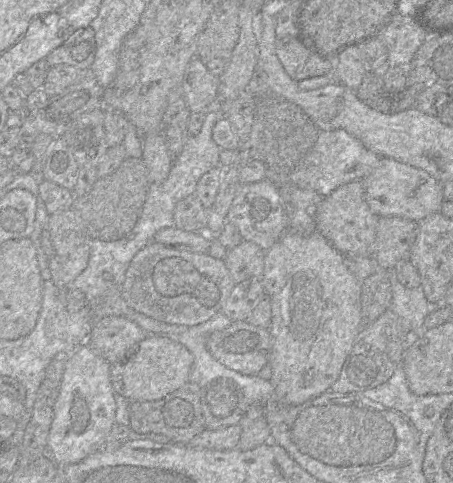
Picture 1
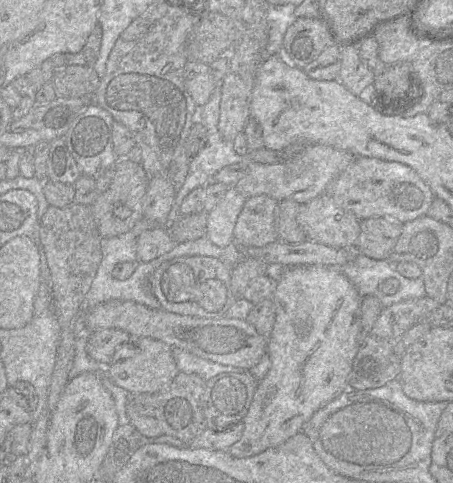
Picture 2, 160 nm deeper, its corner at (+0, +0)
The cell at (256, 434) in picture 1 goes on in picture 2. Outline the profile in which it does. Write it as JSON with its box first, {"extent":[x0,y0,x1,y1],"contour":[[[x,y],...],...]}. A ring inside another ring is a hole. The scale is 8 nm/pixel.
{"extent":[228,265,361,458],"contour":[[[324,265],[285,267],[277,279],[277,287],[272,296],[276,309],[275,324],[268,337],[267,354],[271,360],[271,367],[267,375],[258,382],[252,403],[247,415],[242,420],[244,431],[240,440],[228,449],[228,452],[237,458],[246,458],[257,455],[266,449],[282,445],[291,437],[302,431],[303,426],[310,420],[313,414],[324,407],[330,401],[337,398],[348,389],[348,378],[352,370],[353,360],[361,344],[361,296],[353,283],[337,267]]]}

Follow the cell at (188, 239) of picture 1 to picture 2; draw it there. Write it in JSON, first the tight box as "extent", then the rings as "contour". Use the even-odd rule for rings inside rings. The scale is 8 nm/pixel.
{"extent":[137,226,177,262],"contour":[[[153,226],[141,233],[137,240],[137,260],[150,262],[174,249],[177,244],[167,227]]]}

